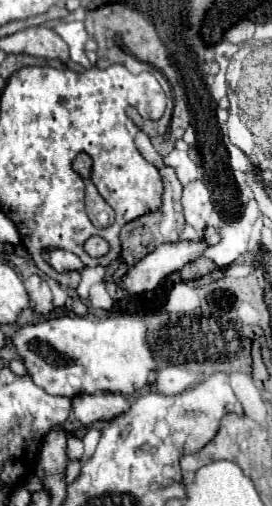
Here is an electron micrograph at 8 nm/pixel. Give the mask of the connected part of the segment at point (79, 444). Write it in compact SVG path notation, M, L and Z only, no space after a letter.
M67 435L67 455L69 455L69 459L81 459L81 455L83 455L83 441L73 437L73 435Z

